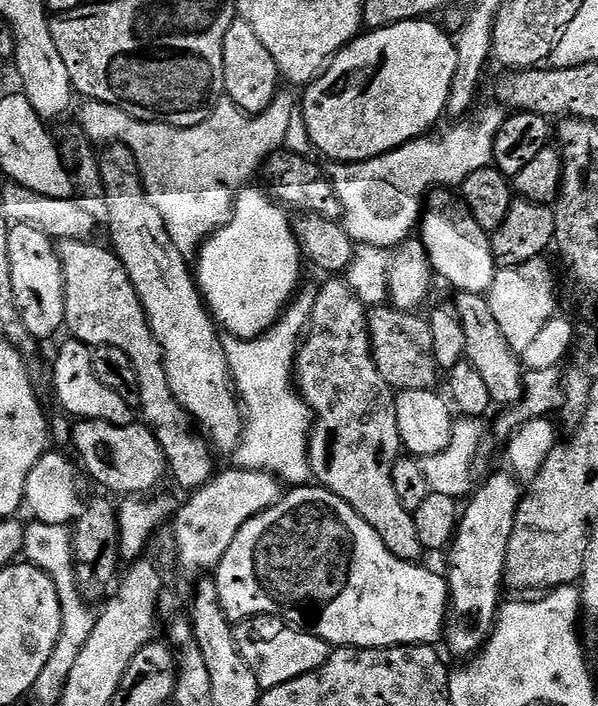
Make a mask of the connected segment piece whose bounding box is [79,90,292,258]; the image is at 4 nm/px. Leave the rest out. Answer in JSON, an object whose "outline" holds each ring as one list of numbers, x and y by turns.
{"outline":[[277,91,274,102,270,102,268,109,257,116,248,115,227,98,221,99,206,122,189,128,175,128,169,124,144,124,109,104,88,102,80,112,79,127,97,145,108,146,119,142,132,151,146,194,150,202,154,202,154,210,162,214,162,222,166,222,166,230,170,238,174,238,174,246,178,246,184,257,192,258,199,253,209,236,232,219,232,209,236,206,238,193,251,181,248,179,255,172,257,175,261,171,264,161,272,153,285,147,284,139,292,128,292,96,284,91]]}

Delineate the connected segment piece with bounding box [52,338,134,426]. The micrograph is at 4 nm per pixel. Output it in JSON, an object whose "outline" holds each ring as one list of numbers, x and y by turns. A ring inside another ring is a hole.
{"outline":[[71,338,56,352,56,361,52,364,52,384,56,387,56,400,63,411,76,420,97,420,110,422,114,426,126,426,133,423,134,410,114,390,106,390,98,374,94,374,92,348,81,340]]}

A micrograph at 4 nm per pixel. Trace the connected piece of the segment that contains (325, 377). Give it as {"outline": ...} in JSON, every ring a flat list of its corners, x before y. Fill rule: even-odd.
{"outline":[[332,278,328,281,330,281,329,284,324,289,321,287,317,293,316,305,312,311,312,322,301,343,299,352,296,353,294,365,294,383,299,395,303,396,304,401,312,409,315,420,312,426,312,434,308,437,308,462,312,465,312,476,319,487,327,488,329,492,334,493,338,498,342,498,342,502,349,504,365,522,374,526,378,538,382,538,382,542,386,542,386,550,390,550,390,554,394,554,403,560,416,562,425,555,425,550,422,542,418,542,418,530,414,526,412,513,406,510,406,506,402,506,398,493,394,490,394,462,400,459,402,455,402,445,398,434,398,414,396,413,397,393,386,382,386,378,382,378,382,374,378,374,378,366,372,357,372,343,368,333,368,312,365,304,355,296,354,290,343,279]]}

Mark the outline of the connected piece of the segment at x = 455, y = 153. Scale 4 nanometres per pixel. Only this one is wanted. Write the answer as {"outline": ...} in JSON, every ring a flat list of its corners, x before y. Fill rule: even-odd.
{"outline":[[499,107,496,108,486,109,477,120,469,119,464,122,469,124,454,129,445,140,428,140,432,138,411,140,401,148,395,148,393,152,357,164,342,164,339,160,328,160,323,165,324,173,334,186,334,194,338,194,342,225,353,243,356,246,395,249,413,235,429,193,441,186,452,186,448,184,463,185,464,180,470,178,470,174,474,174,474,170,493,167,494,138,505,117,505,113]]}

